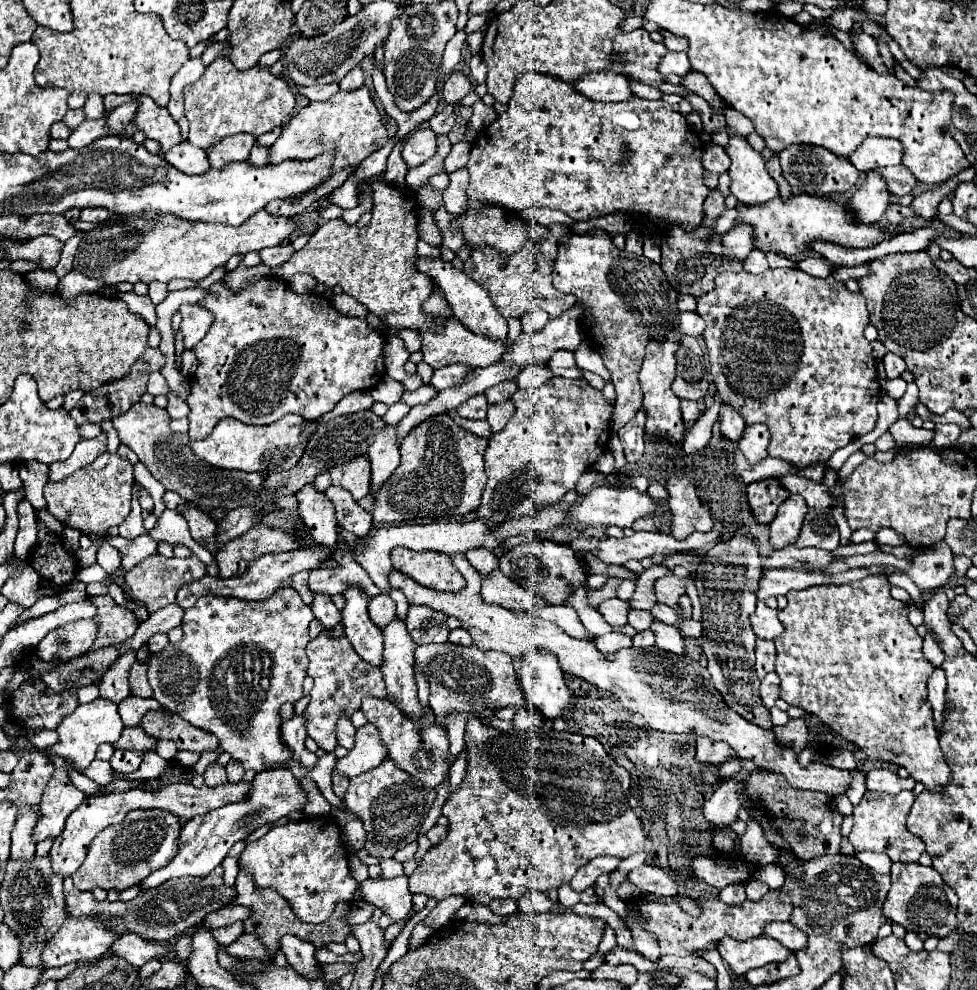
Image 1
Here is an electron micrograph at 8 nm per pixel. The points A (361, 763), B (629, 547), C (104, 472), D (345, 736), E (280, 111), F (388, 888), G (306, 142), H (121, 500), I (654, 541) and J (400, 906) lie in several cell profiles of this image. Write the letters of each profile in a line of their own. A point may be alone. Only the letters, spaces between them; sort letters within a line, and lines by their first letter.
A
B I
C H
D
E
F J
G

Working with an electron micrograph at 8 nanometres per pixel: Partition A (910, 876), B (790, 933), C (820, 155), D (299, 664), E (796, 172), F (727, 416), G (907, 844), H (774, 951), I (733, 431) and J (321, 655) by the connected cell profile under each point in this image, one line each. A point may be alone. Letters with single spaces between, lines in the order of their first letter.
A
B
C E
D
F I
G
H
J

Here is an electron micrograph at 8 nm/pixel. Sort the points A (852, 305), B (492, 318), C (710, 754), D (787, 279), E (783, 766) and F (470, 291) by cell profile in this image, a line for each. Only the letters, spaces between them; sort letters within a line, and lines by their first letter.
A D
B F
C
E

